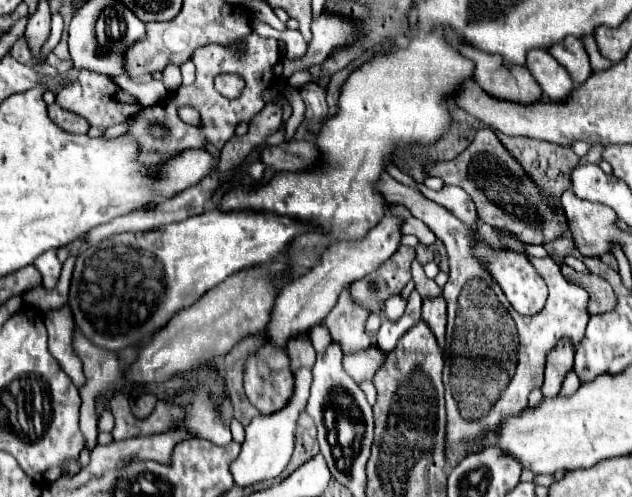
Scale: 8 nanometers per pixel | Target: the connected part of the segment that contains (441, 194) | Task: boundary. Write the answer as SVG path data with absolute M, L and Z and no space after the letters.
M423 182L417 183L419 191L426 196L426 198L430 198L430 200L442 204L444 208L448 208L450 212L454 212L458 218L464 220L464 224L466 224L466 222L470 222L470 224L476 222L476 218L478 218L478 216L476 216L476 206L474 206L474 202L470 200L470 196L468 196L462 188L444 186L442 190L434 192L434 190L428 190Z

